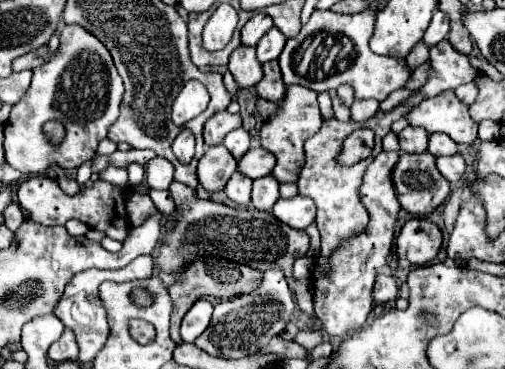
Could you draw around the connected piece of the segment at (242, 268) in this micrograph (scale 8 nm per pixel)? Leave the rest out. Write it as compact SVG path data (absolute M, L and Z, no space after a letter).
M198 259L198 261L192 261L180 275L178 275L180 281L176 281L168 291L170 291L170 297L172 297L172 303L174 303L174 311L172 311L172 323L170 323L170 335L172 335L172 341L174 343L182 343L180 339L180 321L182 317L186 315L186 311L194 305L194 301L198 301L200 297L206 297L206 295L212 295L212 297L218 297L218 299L234 299L242 293L252 293L254 289L258 289L258 285L262 283L262 273L252 269L252 267L246 267L246 265L240 265L240 263L234 263L234 261L226 261L226 259Z

